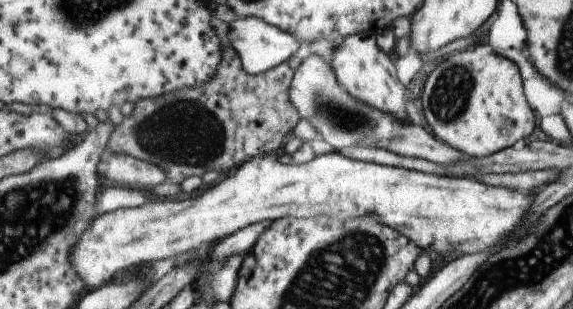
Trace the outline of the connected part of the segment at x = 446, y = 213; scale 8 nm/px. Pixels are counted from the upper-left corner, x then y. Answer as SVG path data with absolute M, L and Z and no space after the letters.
M339 152L316 157L313 161L304 164L292 161L285 163L279 159L279 154L273 153L246 161L236 169L233 175L208 188L198 197L189 197L181 201L175 201L175 199L148 201L138 208L121 208L113 213L100 215L99 219L89 227L89 231L81 237L79 245L74 249L72 262L90 289L101 287L125 269L149 265L149 263L177 257L189 251L203 252L209 245L214 244L213 241L223 240L241 231L243 227L249 227L261 221L275 221L275 219L291 217L291 215L305 218L321 215L347 220L371 216L383 225L397 230L397 233L403 233L403 237L411 240L423 250L441 253L445 247L445 251L477 253L481 249L487 249L505 241L507 233L511 233L517 225L521 225L521 213L525 211L531 199L533 197L527 197L521 192L494 188L469 178L448 178L416 170L368 163L343 157Z

